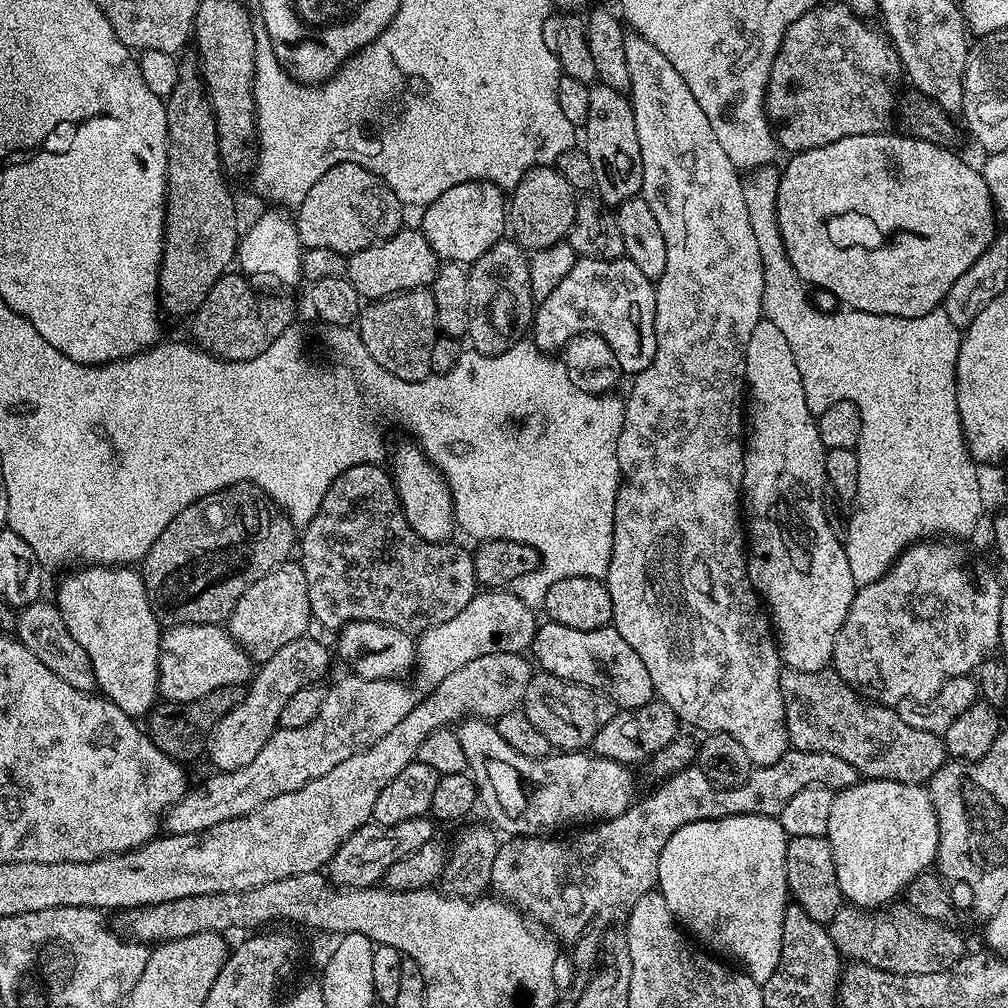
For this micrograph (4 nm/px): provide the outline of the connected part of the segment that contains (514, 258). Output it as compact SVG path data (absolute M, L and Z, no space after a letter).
M500 240L486 254L482 254L468 268L470 286L470 314L467 343L487 356L509 352L529 335L534 315L534 301L530 290L529 253L515 240Z

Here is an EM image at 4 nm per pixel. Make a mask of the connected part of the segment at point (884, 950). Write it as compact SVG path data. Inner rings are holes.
M855 906L841 907L831 924L827 925L830 938L841 957L848 962L869 964L883 972L917 976L950 970L965 956L964 940L954 929L948 928L952 926L939 920L922 918L922 914L907 906L895 908L865 910Z

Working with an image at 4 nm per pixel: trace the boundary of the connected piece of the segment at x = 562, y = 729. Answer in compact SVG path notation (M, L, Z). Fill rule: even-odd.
M540 670L532 675L526 686L522 711L534 726L538 726L538 730L542 730L553 749L584 750L591 745L594 734L598 734L598 730L616 715L618 708L607 696L585 684L575 684Z

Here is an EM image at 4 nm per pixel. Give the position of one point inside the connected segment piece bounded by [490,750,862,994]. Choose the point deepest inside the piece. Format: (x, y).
(583, 885)

